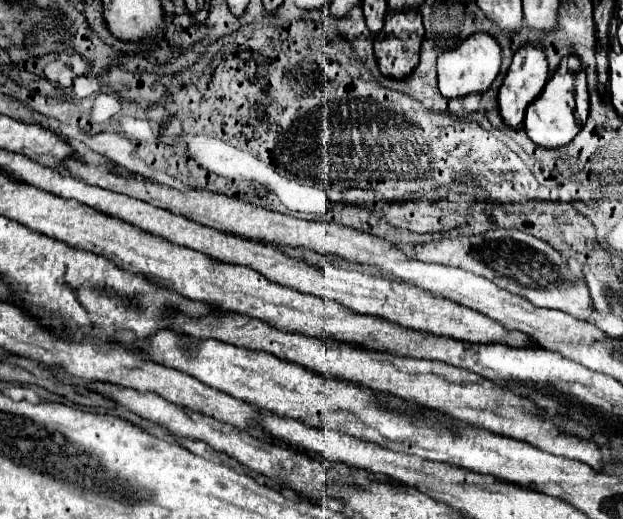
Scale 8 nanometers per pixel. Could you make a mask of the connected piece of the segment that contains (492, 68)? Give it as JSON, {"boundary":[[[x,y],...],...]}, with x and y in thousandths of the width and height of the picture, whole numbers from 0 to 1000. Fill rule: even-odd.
{"boundary":[[[770,62],[758,73],[738,81],[729,96],[716,96],[703,108],[703,170],[713,189],[748,185],[758,177],[777,177],[787,170],[793,150],[803,139],[806,89],[796,73]]]}

